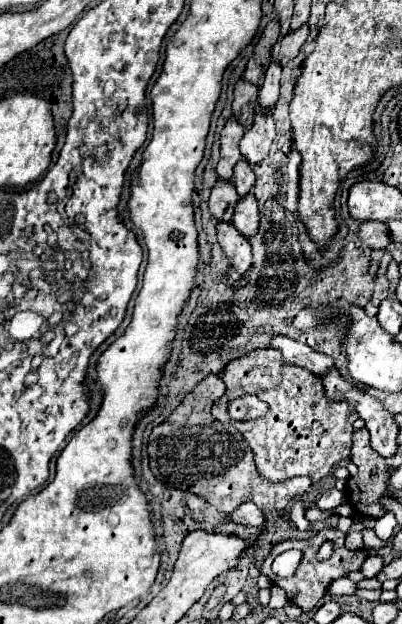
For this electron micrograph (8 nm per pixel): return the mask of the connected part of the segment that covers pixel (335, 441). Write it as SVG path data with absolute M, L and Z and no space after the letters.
M254 350L244 358L232 360L230 366L224 368L222 380L228 390L212 406L214 418L222 424L234 422L228 414L228 402L242 394L256 394L260 400L270 404L270 410L264 416L250 420L248 424L234 422L256 454L260 476L270 482L282 482L294 476L310 476L312 482L318 482L326 478L338 462L350 456L354 432L352 422L358 420L358 412L348 402L326 398L322 380L306 368L286 364L278 350Z

